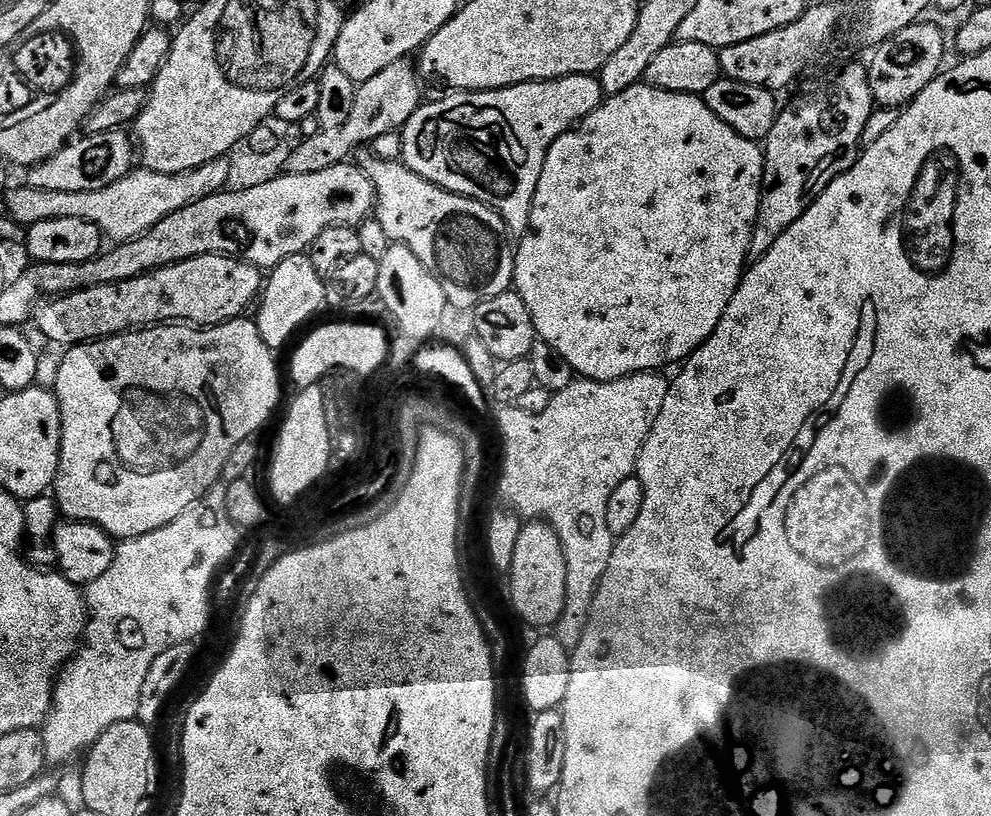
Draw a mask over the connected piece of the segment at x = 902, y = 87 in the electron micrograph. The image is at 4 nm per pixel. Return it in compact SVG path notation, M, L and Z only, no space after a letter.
M917 22L906 26L898 34L894 34L886 43L879 45L872 56L872 61L867 61L868 81L870 82L870 94L873 101L882 108L903 109L918 94L926 92L932 84L932 79L939 76L945 67L944 61L944 32L936 24L924 24Z

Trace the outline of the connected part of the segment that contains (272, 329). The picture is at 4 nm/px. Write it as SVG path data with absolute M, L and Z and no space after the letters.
M307 254L286 258L277 268L267 273L254 319L262 334L262 342L273 350L279 350L320 307L326 304L326 280L314 270Z

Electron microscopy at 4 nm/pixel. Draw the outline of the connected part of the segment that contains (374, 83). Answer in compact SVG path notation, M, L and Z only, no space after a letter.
M411 59L399 60L392 66L386 66L382 74L374 74L374 78L355 89L350 118L346 118L341 128L329 132L322 130L299 141L301 144L288 156L287 171L291 174L318 174L318 170L330 170L330 166L338 166L357 150L371 145L378 134L390 134L403 129L404 123L422 103L420 83L422 77Z

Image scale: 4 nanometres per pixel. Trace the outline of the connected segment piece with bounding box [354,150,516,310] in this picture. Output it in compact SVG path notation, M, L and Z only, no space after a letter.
M371 150L357 151L354 160L376 191L374 219L382 222L393 244L414 250L418 262L438 278L453 309L474 310L486 298L498 298L513 287L514 244L506 222L493 208L430 183L400 160L383 160Z

